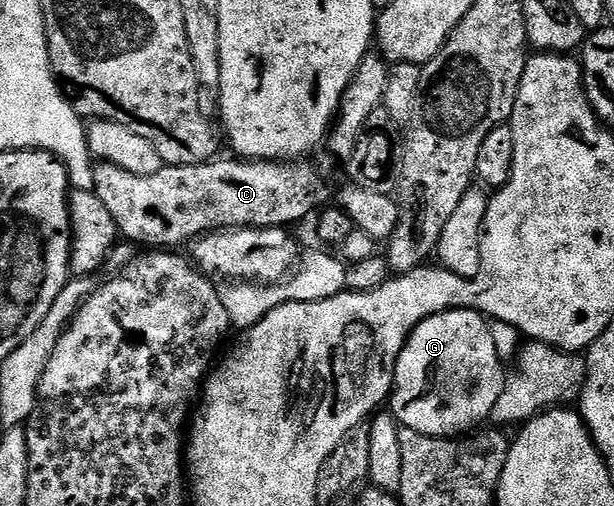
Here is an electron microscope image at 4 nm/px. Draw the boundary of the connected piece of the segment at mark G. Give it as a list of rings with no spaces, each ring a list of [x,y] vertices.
[[[458,309],[432,315],[409,335],[409,340],[399,353],[397,367],[393,370],[392,414],[402,427],[415,429],[415,433],[423,433],[436,439],[464,436],[481,425],[476,423],[488,420],[492,416],[503,386],[501,366],[503,360],[496,352],[489,324],[482,312]]]

